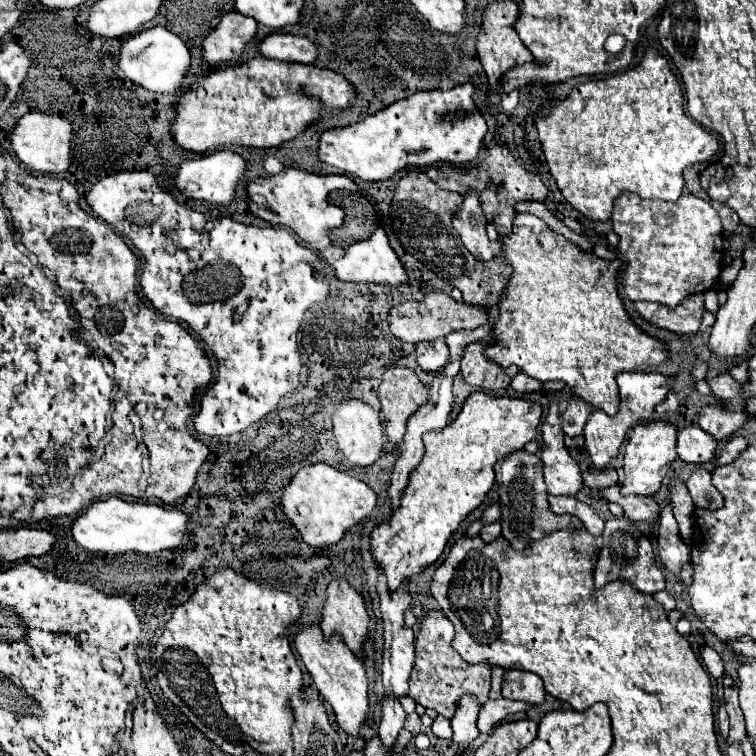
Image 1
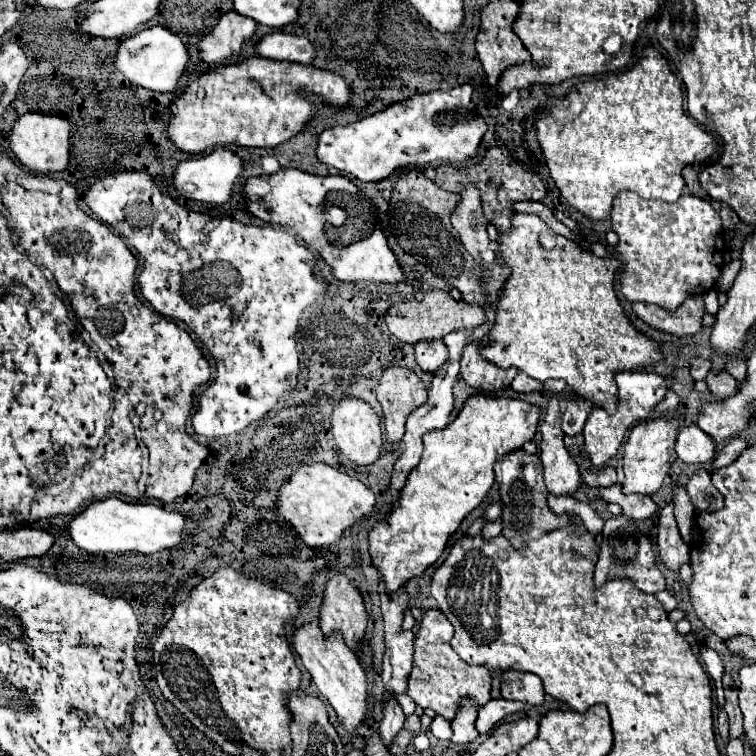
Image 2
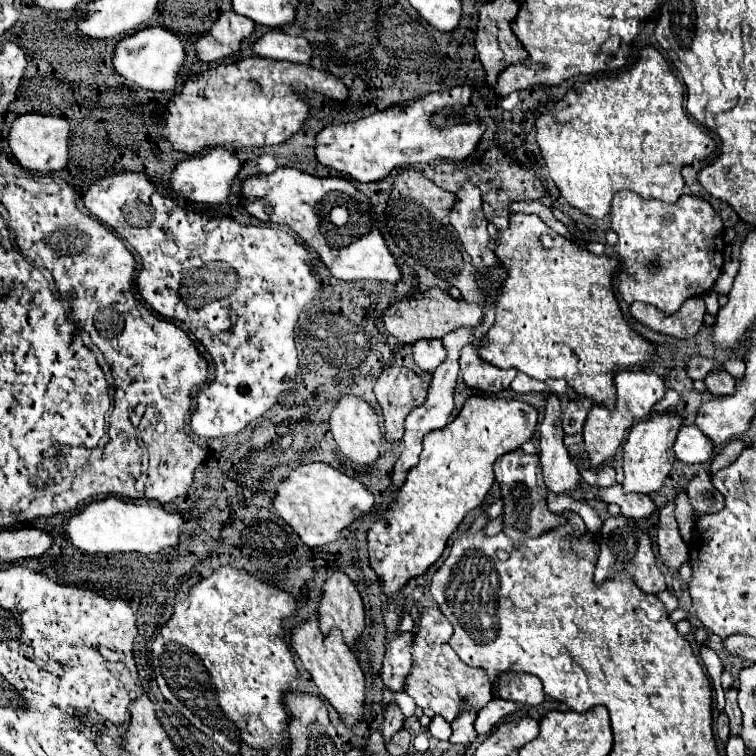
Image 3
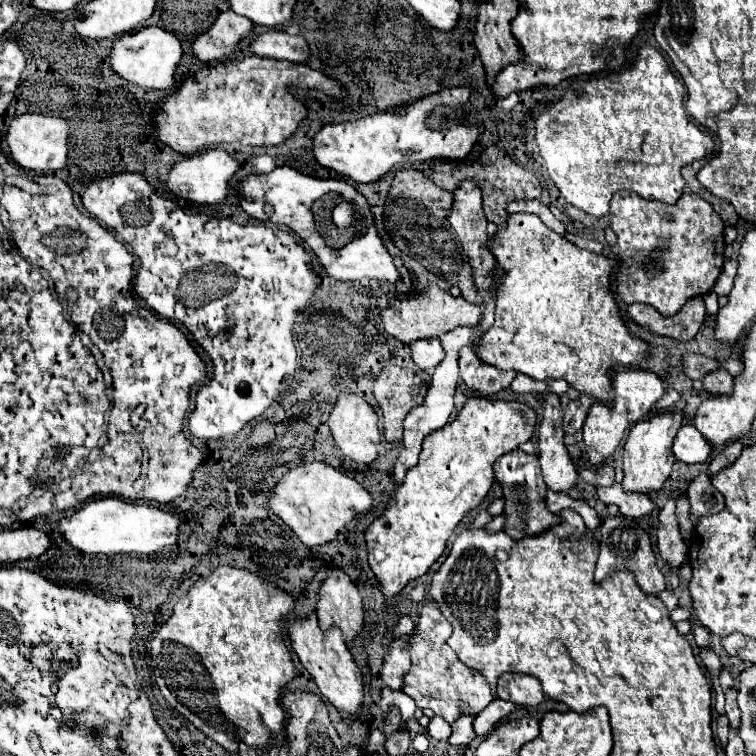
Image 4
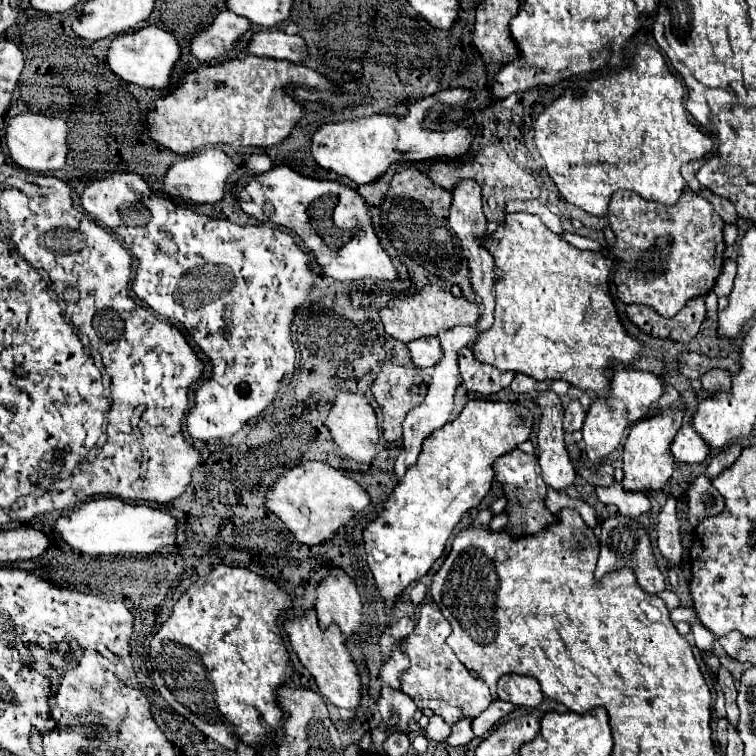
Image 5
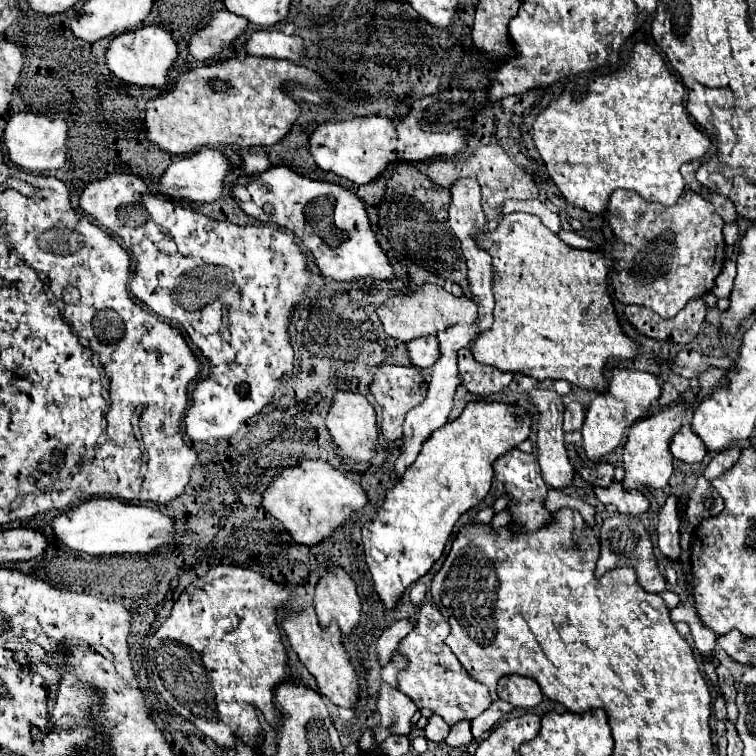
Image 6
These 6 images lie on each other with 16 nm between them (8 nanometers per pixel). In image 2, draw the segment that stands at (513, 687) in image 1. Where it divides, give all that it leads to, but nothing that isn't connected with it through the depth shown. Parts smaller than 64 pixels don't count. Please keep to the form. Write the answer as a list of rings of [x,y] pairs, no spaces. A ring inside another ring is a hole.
[[[504,672],[500,678],[500,694],[506,700],[524,702],[530,706],[538,706],[544,702],[542,680],[536,674],[526,672]]]

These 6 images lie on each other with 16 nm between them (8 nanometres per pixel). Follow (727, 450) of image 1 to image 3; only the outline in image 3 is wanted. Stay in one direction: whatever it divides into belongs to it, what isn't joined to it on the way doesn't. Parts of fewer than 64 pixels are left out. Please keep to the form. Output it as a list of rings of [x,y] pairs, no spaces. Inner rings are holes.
[[[732,440],[732,442],[728,442],[728,444],[712,458],[712,464],[710,464],[708,474],[716,474],[718,470],[730,466],[730,464],[740,456],[742,450],[744,450],[744,442],[742,442],[742,440]]]

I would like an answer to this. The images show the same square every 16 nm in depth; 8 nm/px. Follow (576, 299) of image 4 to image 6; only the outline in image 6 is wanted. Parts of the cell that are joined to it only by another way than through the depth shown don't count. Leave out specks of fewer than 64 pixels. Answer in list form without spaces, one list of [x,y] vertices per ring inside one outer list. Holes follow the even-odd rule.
[[[512,212],[512,214],[506,214],[500,224],[496,226],[496,230],[486,230],[482,232],[480,236],[474,236],[476,240],[476,246],[478,248],[484,248],[490,256],[492,256],[492,268],[494,268],[494,278],[492,278],[492,284],[494,284],[494,322],[488,330],[480,332],[476,336],[476,340],[472,340],[470,344],[470,352],[474,354],[474,358],[480,362],[480,364],[488,364],[488,366],[494,366],[498,370],[508,370],[508,372],[520,372],[520,374],[526,374],[526,376],[534,376],[536,380],[546,380],[546,378],[564,378],[568,382],[572,382],[574,386],[578,388],[586,388],[586,390],[596,390],[596,392],[604,392],[606,390],[606,378],[604,378],[604,366],[608,362],[608,358],[616,358],[616,360],[630,360],[636,356],[636,342],[632,342],[630,338],[624,336],[620,324],[618,324],[618,318],[616,318],[616,312],[612,308],[612,298],[608,294],[608,268],[610,268],[610,260],[602,254],[602,252],[592,252],[592,250],[578,250],[578,248],[572,248],[568,244],[564,244],[554,232],[550,232],[538,216],[532,216],[532,214],[526,214],[526,212]]]

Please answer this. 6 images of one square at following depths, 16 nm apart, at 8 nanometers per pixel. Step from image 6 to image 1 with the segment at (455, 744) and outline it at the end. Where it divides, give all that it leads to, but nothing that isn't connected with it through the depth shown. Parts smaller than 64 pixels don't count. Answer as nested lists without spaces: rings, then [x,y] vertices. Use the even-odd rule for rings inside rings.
[[[464,696],[456,716],[452,718],[452,730],[454,730],[452,742],[466,744],[466,742],[472,742],[472,740],[476,740],[480,736],[480,732],[476,728],[478,710],[480,708],[476,708],[476,704],[472,704],[472,700],[468,700],[468,696]]]

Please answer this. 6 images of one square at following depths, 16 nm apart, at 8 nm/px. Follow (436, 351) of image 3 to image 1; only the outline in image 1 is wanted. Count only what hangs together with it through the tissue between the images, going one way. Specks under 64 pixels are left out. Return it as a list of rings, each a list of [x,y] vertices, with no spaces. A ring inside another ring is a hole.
[[[444,340],[416,344],[416,360],[424,372],[438,372],[448,362],[448,346]]]

